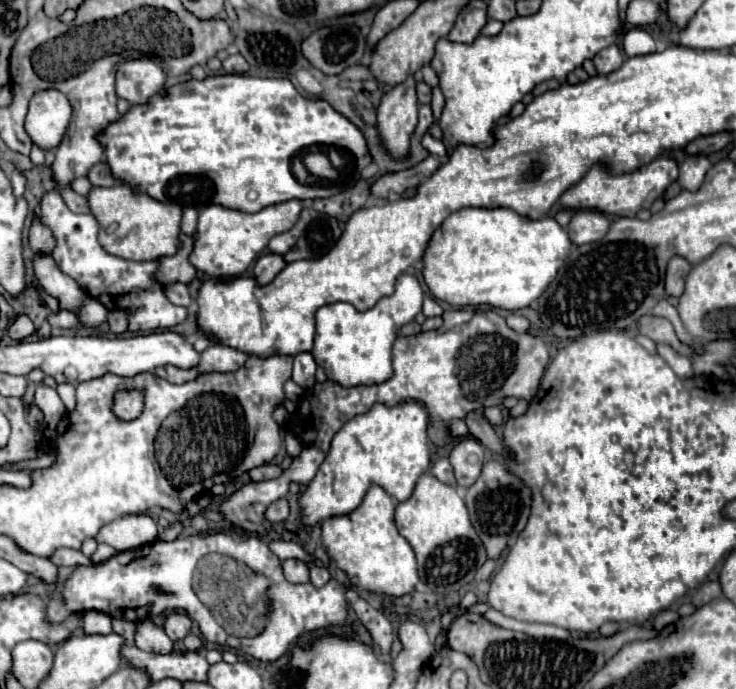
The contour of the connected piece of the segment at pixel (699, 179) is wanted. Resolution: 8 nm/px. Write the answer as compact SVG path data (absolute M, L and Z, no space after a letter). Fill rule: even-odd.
M686 156L684 162L680 164L680 176L678 176L678 184L684 190L698 190L700 184L704 182L706 172L710 170L710 160L706 156Z

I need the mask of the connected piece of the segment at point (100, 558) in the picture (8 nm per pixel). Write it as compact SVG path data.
M100 544L100 546L98 546L98 550L94 552L92 560L94 560L96 564L100 564L100 562L106 562L106 560L110 560L114 554L116 554L116 550L114 550L112 546L108 546L108 544Z

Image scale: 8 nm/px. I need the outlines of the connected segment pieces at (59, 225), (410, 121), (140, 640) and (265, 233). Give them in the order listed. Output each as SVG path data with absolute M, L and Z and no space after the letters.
M54 188L44 194L42 202L42 222L54 232L56 248L52 258L58 268L72 276L80 288L104 304L108 310L128 310L130 312L130 330L162 330L172 328L186 320L188 308L174 306L162 292L162 286L154 280L158 262L132 262L112 254L106 254L98 244L98 222L92 214L74 214L68 210L60 192Z
M408 76L404 84L394 86L380 102L378 128L380 136L394 158L404 158L410 146L410 136L418 122L416 78Z
M138 620L136 622L136 646L140 650L156 652L156 654L168 654L174 648L172 640L152 620Z
M300 200L272 204L272 206L262 208L256 214L246 214L240 210L230 210L230 208L212 204L212 206L204 208L198 216L196 232L192 236L192 240L194 240L192 264L196 264L196 270L200 270L208 276L238 276L266 248L268 240L274 234L288 232L294 226L300 210L302 210Z

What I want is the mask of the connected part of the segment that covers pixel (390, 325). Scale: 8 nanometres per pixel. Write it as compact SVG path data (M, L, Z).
M402 274L396 280L392 296L380 298L370 310L360 312L352 304L334 302L316 312L316 336L312 356L320 368L324 368L330 380L344 388L382 384L392 378L392 344L400 334L400 328L416 318L422 310L422 288L416 276Z

